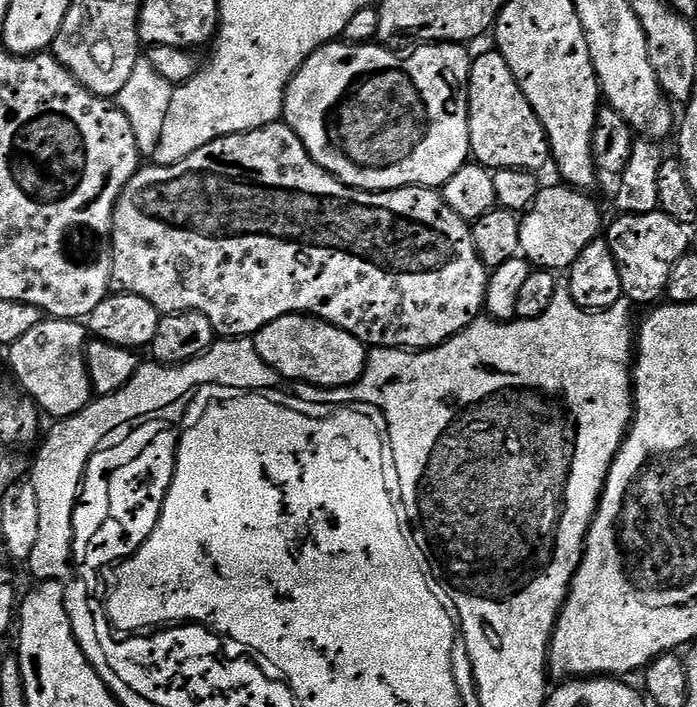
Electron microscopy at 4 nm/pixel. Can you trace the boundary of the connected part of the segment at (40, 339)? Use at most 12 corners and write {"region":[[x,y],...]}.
{"region":[[44,318],[7,349],[41,413],[92,403],[90,333]]}

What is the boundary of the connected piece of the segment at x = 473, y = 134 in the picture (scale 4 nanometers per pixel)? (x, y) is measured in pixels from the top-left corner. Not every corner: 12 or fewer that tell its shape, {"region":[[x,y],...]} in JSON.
{"region":[[506,58],[472,60],[475,163],[539,173],[548,136]]}

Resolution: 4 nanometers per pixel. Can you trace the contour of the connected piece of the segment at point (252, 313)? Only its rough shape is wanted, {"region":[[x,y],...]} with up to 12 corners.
{"region":[[283,122],[141,167],[112,283],[220,338],[436,348],[489,269],[439,191]]}

